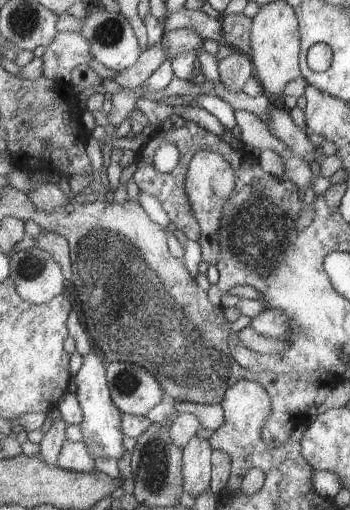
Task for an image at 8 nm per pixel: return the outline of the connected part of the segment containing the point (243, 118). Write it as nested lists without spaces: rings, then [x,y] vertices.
[[[236,110],[237,125],[241,128],[242,146],[252,146],[260,151],[276,151],[286,162],[293,156],[292,151],[272,134],[269,126],[256,114],[250,111]]]

